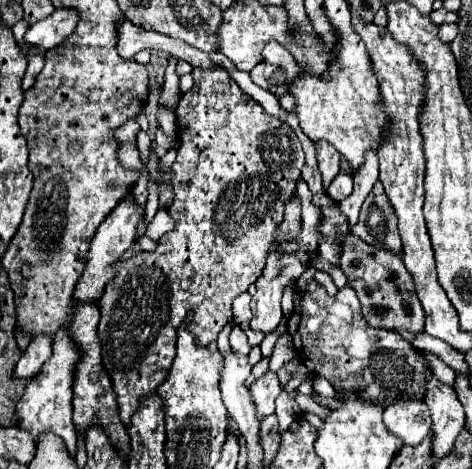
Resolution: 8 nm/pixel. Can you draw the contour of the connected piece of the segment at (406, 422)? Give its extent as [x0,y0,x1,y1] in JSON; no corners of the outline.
[383,399,431,445]

